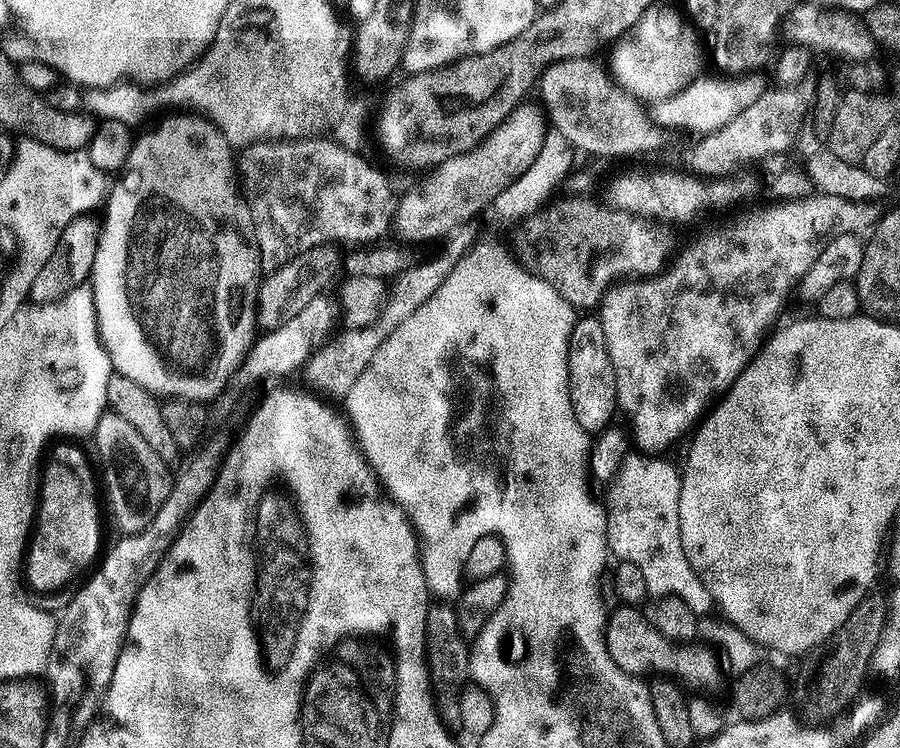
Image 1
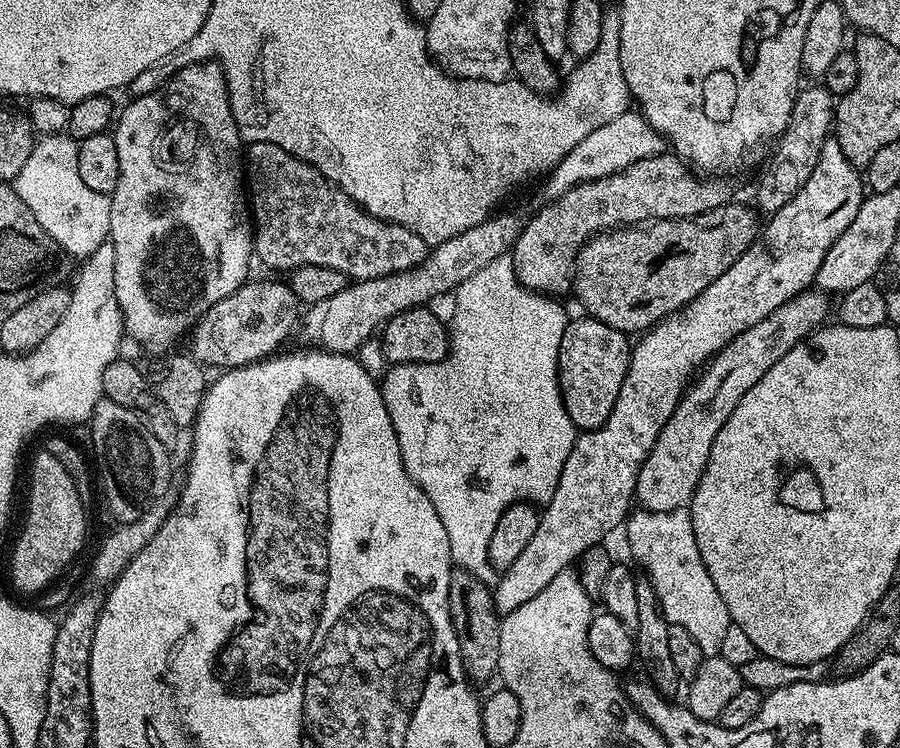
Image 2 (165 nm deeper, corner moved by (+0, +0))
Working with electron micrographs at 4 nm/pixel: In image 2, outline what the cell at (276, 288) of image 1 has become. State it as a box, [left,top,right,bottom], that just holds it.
[190,280,300,370]

